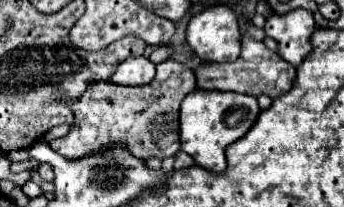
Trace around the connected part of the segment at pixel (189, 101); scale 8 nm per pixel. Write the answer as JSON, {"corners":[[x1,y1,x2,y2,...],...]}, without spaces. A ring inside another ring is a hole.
{"corners":[[193,90,183,98,179,110,179,140,181,150,187,152,197,166,209,172,225,170,225,148,239,138,243,138,259,116,257,98,237,94,237,92,221,92,221,90]]}

